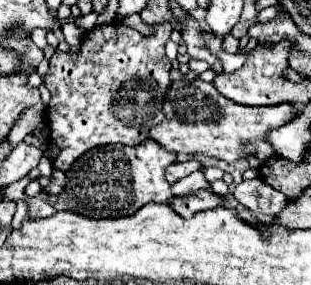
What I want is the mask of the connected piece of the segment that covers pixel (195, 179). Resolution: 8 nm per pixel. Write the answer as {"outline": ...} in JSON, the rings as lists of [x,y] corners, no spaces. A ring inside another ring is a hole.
{"outline":[[[197,170],[197,172],[189,174],[187,178],[181,178],[179,182],[171,184],[173,196],[189,196],[189,194],[201,190],[201,188],[211,190],[211,186],[209,186],[209,182],[203,178],[203,172],[201,172],[201,170]]]}

